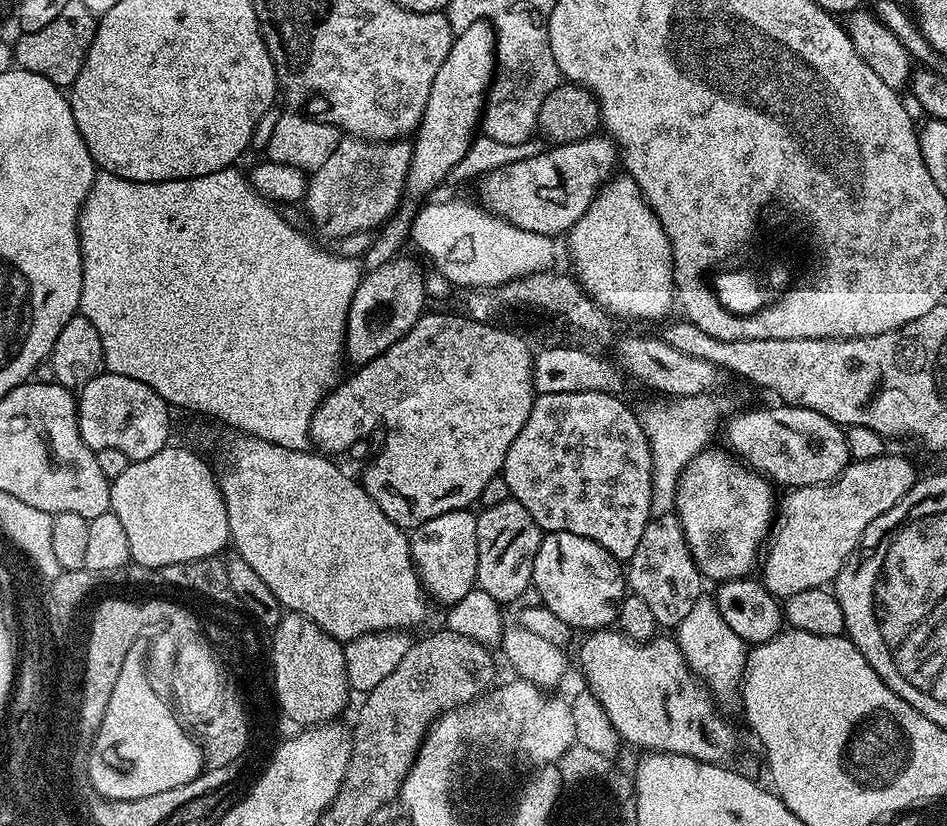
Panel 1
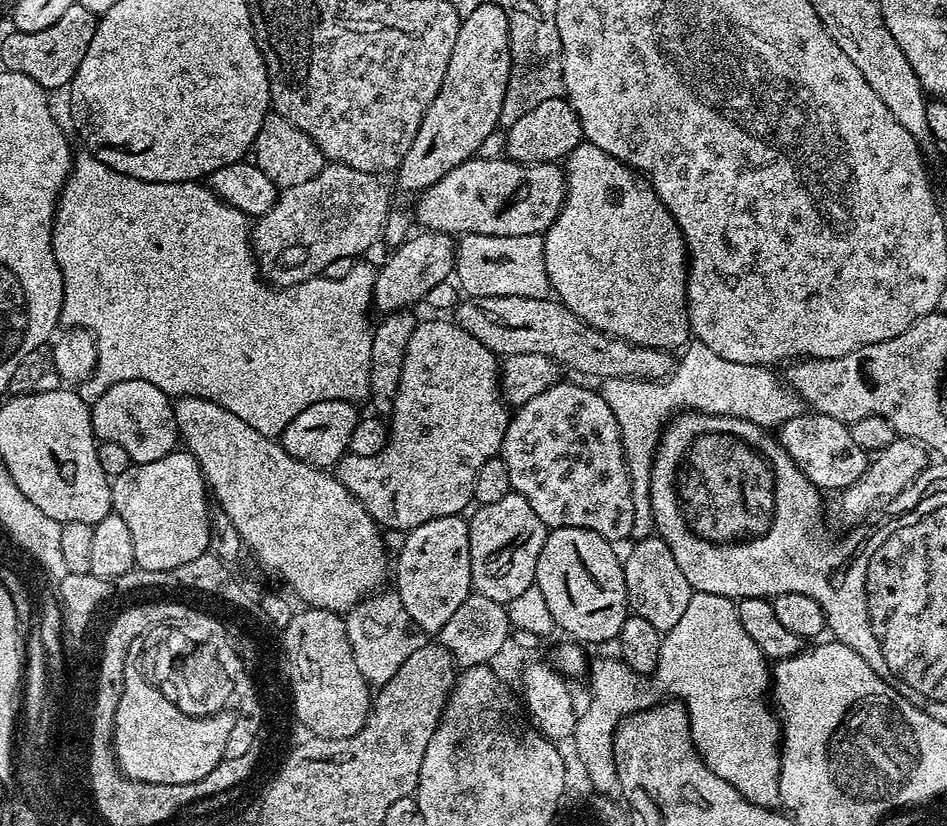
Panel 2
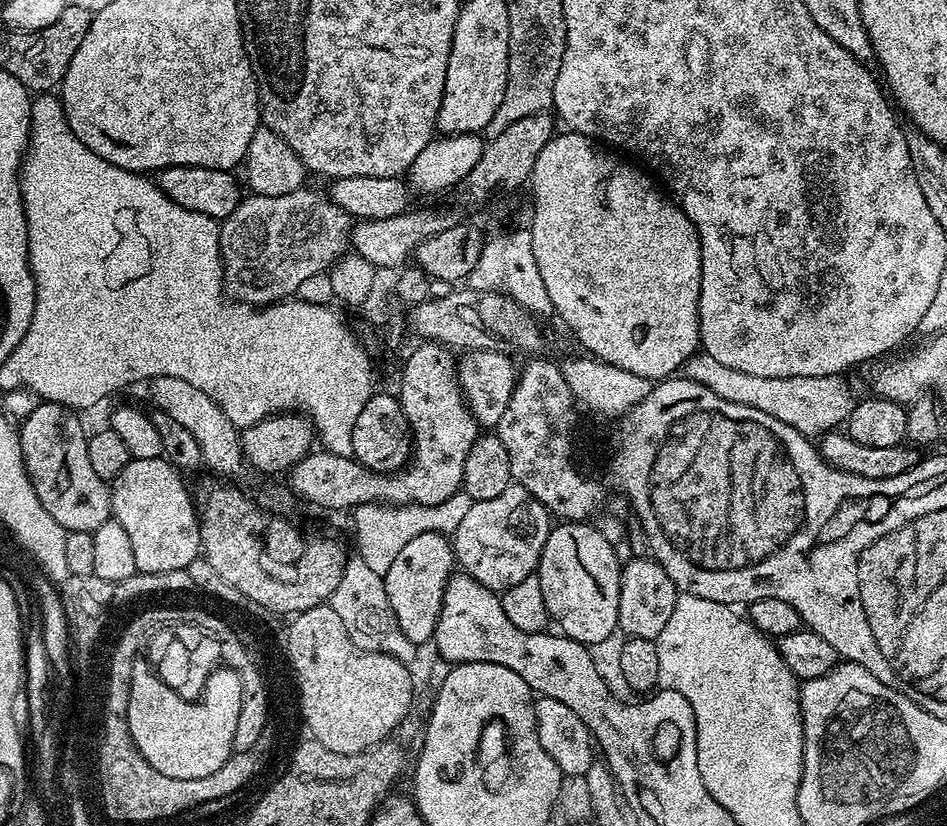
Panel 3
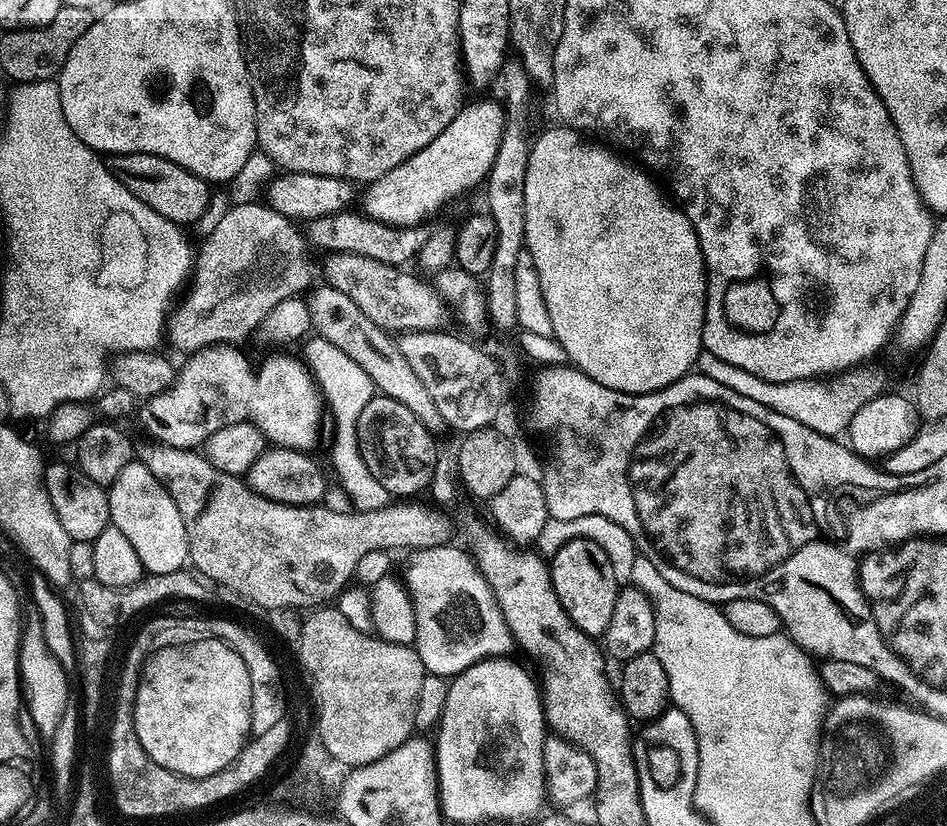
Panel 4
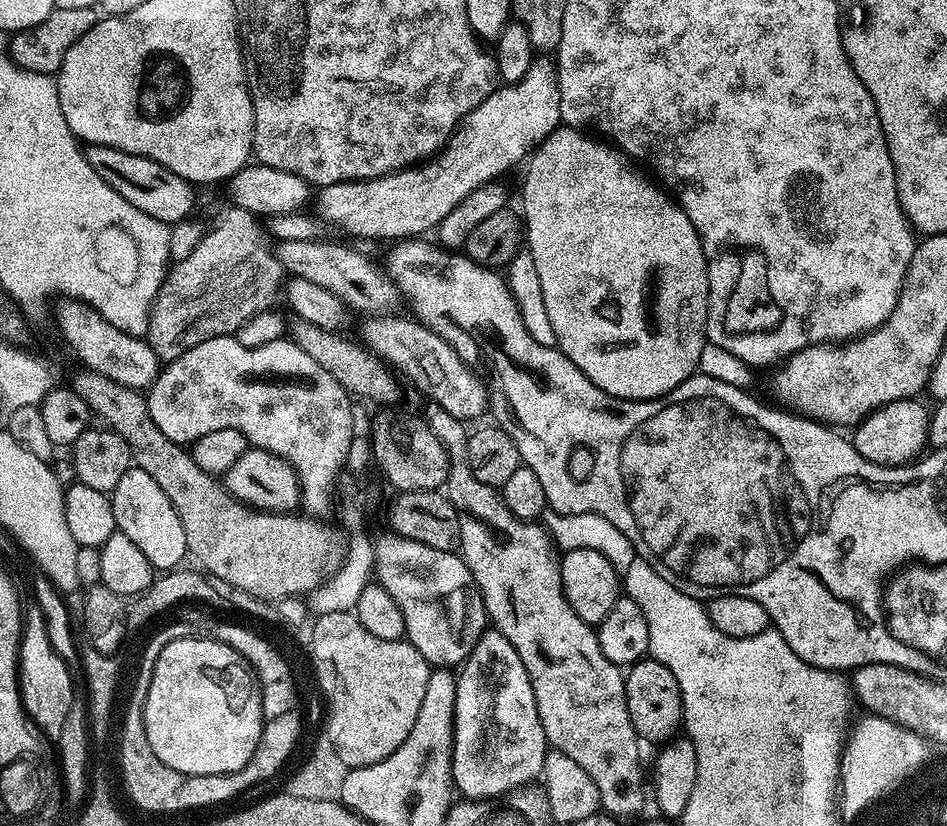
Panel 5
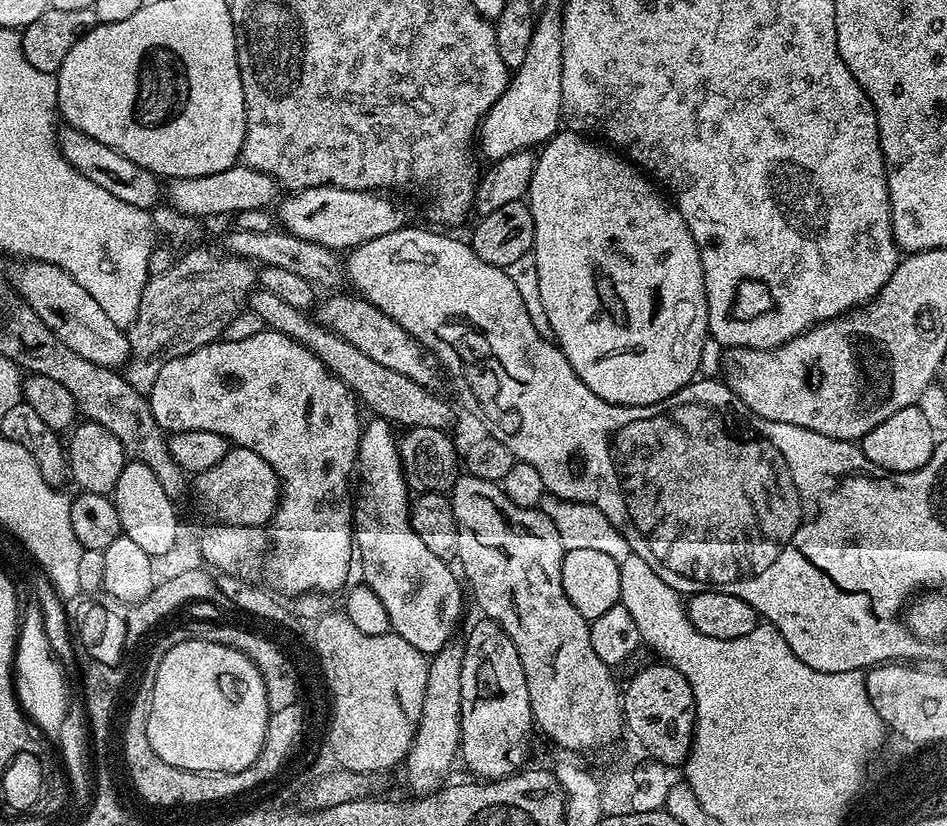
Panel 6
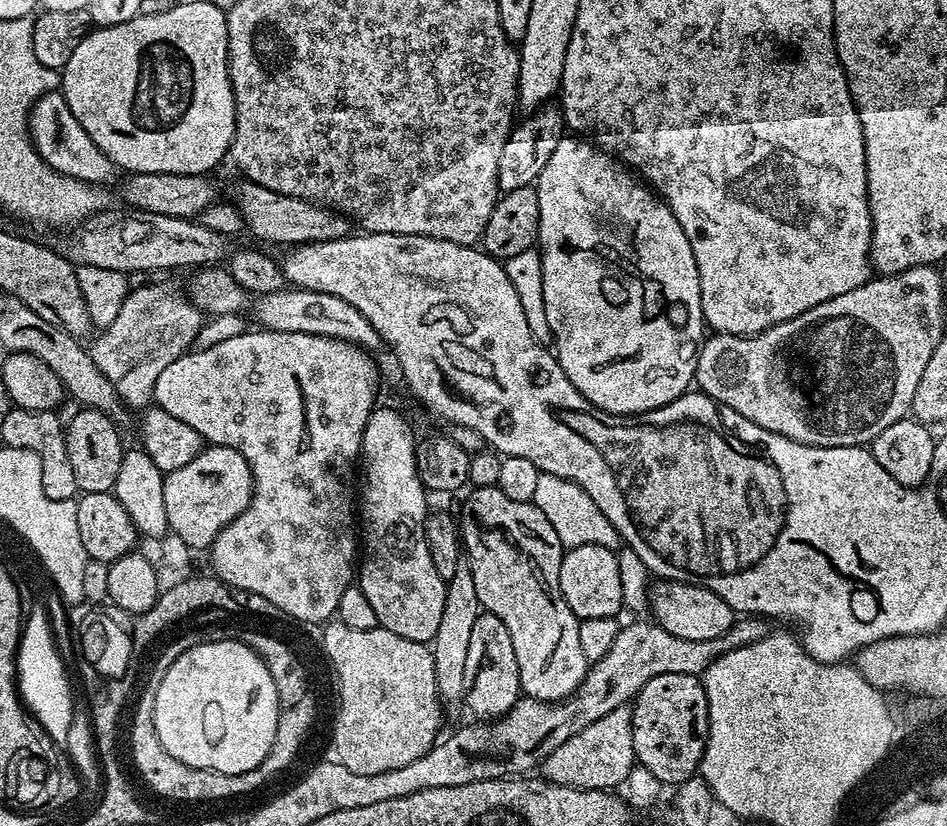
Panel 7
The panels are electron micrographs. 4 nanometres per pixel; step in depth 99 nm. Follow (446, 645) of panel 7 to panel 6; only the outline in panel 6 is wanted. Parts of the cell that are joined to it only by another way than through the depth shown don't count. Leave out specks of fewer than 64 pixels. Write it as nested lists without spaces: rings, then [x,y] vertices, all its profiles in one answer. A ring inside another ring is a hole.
[[[450,642],[428,662],[426,698],[422,704],[420,725],[406,757],[408,784],[416,794],[431,794],[441,787],[444,774],[460,751],[460,715],[462,714],[462,662],[464,644]]]

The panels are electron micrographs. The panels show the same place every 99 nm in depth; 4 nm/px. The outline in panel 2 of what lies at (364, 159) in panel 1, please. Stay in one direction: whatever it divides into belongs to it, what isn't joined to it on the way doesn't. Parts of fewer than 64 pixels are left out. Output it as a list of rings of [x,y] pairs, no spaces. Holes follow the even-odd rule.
[[[328,162],[310,181],[283,189],[277,195],[274,206],[270,206],[270,210],[266,210],[266,214],[259,217],[250,228],[252,254],[256,257],[259,275],[269,285],[289,288],[309,280],[311,276],[321,275],[326,266],[338,258],[363,257],[360,255],[370,251],[376,239],[378,242],[383,237],[390,211],[388,188],[380,180],[383,179],[377,173]]]

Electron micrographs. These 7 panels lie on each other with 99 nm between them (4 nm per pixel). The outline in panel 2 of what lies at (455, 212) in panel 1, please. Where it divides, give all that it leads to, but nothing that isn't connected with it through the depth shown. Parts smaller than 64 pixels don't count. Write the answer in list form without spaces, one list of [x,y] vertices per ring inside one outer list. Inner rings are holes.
[[[460,236],[456,245],[454,280],[465,297],[517,296],[549,299],[552,287],[546,274],[546,258],[539,236]]]

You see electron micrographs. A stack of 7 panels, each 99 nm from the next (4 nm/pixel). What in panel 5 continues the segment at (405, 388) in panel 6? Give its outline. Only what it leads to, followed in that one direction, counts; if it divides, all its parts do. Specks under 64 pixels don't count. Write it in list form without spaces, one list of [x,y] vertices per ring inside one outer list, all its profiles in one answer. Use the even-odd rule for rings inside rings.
[[[297,321],[296,326],[291,327],[290,338],[295,342],[300,349],[306,351],[306,354],[310,358],[314,359],[318,365],[322,366],[335,380],[345,388],[345,391],[368,398],[374,402],[378,402],[380,406],[392,406],[397,402],[395,401],[398,396],[398,386],[396,380],[390,373],[386,372],[387,367],[385,363],[375,354],[369,351],[367,347],[361,346],[361,348],[354,344],[350,340],[342,338],[337,331],[324,331],[322,328],[306,323],[303,321]]]

